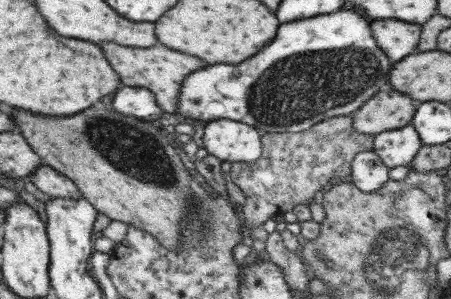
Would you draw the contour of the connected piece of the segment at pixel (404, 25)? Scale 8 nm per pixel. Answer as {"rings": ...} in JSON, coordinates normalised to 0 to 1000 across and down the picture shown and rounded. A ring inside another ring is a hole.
{"rings":[[[874,64],[831,67],[823,94],[840,167],[869,214],[918,177],[936,110],[933,84]]]}

